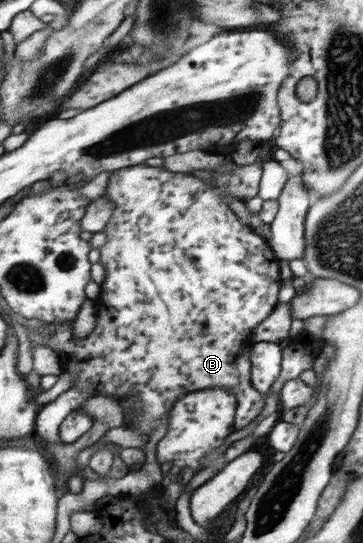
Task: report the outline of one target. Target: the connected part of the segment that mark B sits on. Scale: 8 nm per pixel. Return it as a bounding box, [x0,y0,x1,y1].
[27,161,282,437]

